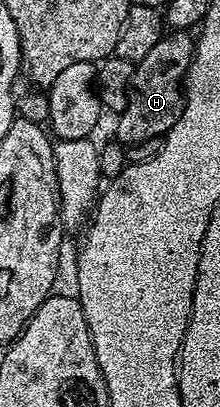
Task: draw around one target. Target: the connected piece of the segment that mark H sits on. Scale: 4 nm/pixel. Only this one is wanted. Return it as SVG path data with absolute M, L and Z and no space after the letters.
M168 32L158 40L158 44L154 44L154 48L150 48L150 52L141 62L135 63L128 103L124 110L119 111L117 118L120 119L116 122L116 138L120 142L125 142L125 147L141 145L151 140L151 138L160 138L168 133L168 130L178 120L178 116L182 116L186 97L184 85L188 72L188 63L192 60L193 49L194 38L191 33Z

